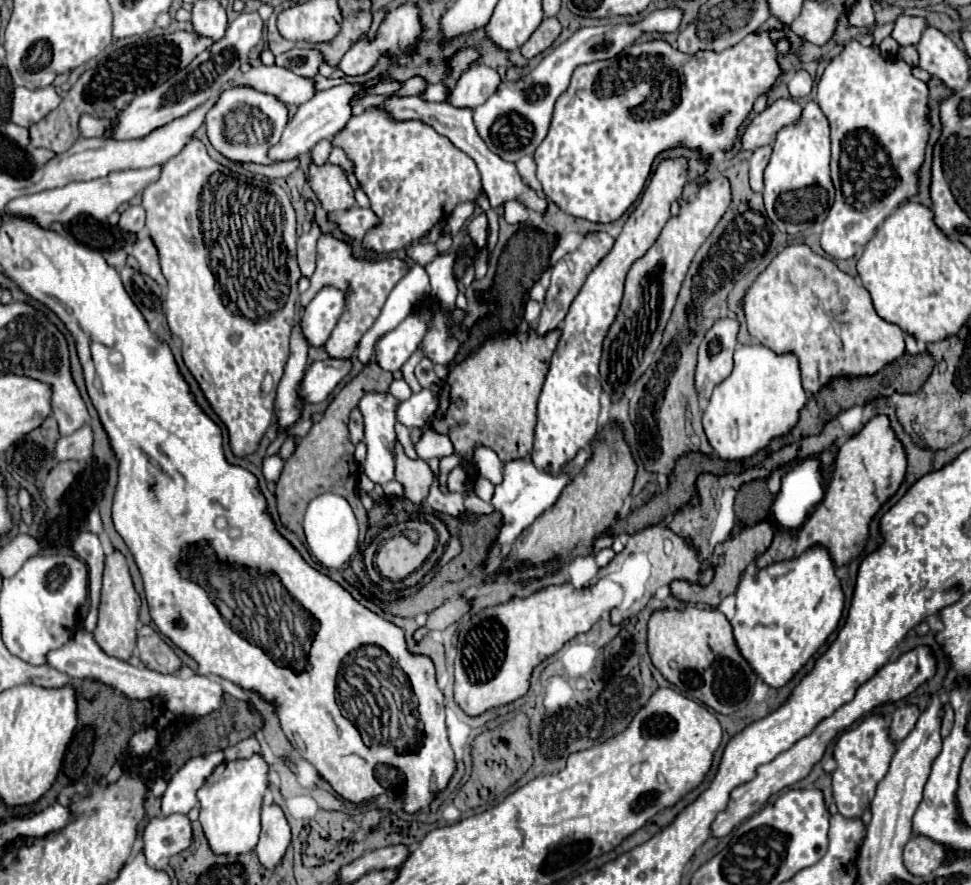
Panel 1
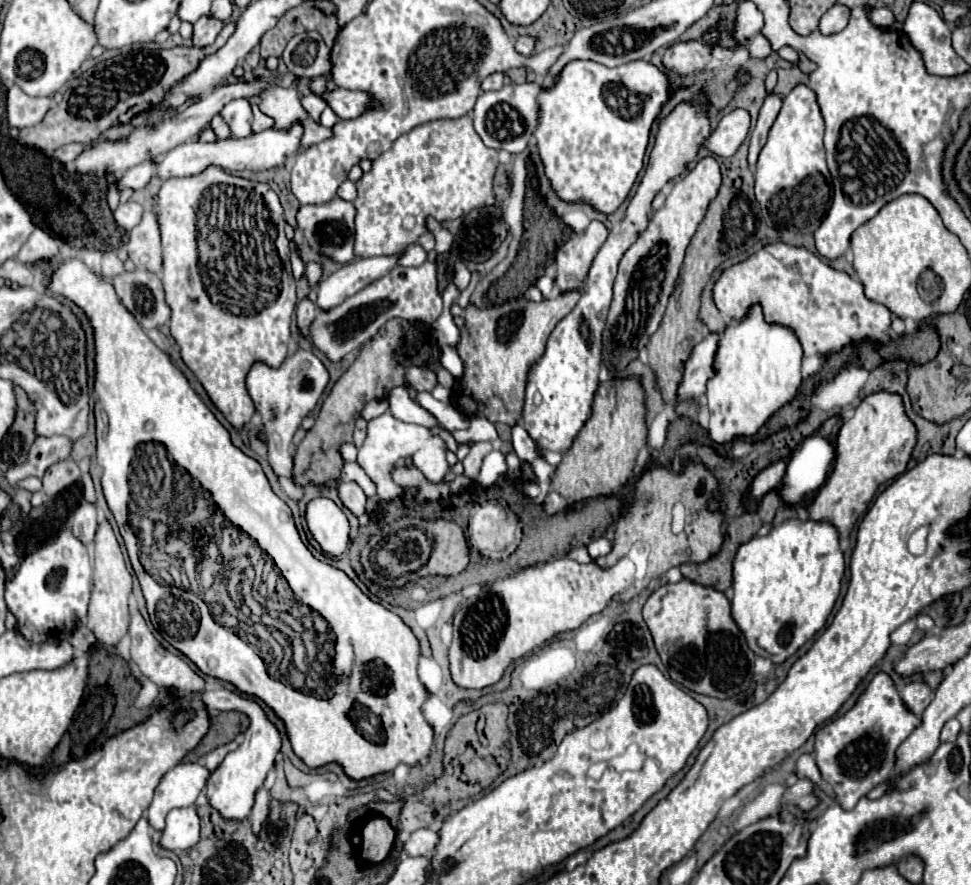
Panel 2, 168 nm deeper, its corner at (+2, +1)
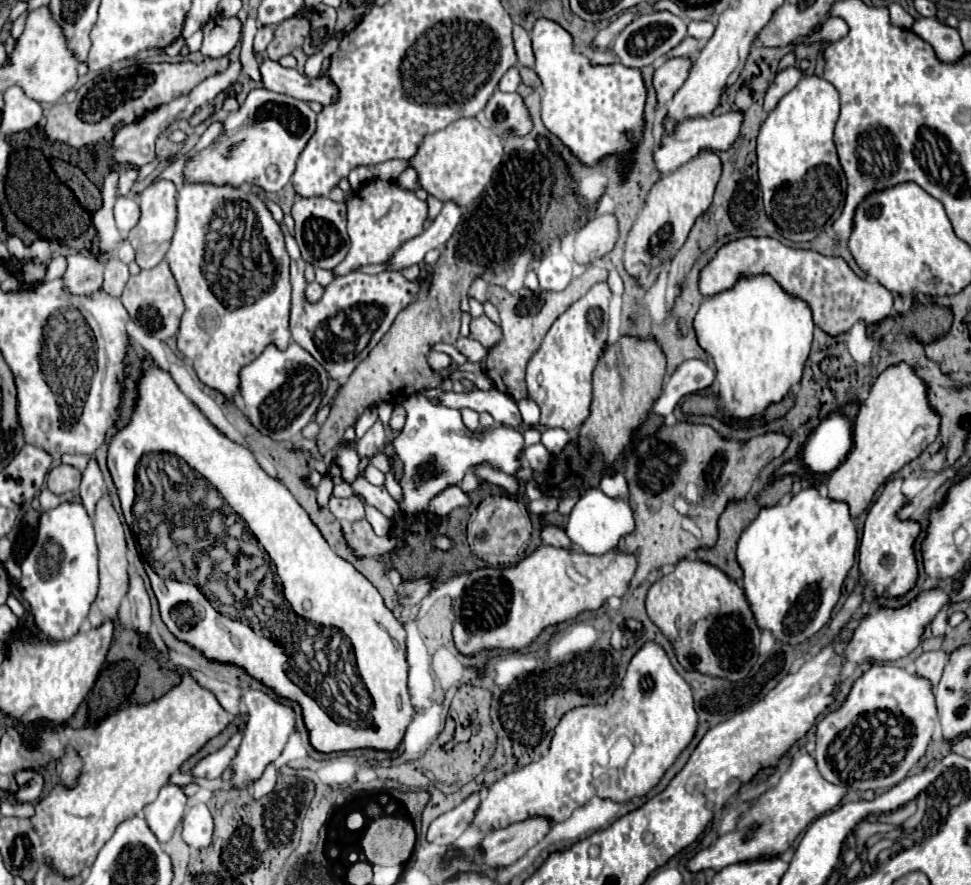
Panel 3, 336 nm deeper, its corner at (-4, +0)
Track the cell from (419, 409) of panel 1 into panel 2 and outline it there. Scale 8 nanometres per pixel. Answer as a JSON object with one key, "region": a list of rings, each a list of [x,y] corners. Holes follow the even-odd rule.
{"region":[[[386,399],[370,401],[370,403],[366,403],[366,407],[362,409],[362,419],[364,419],[364,421],[370,421],[370,419],[382,415],[386,409],[388,409],[388,401],[386,401]]]}

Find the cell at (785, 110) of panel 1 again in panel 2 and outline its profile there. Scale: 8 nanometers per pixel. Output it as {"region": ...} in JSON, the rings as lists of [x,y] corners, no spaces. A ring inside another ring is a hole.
{"region":[[[734,109],[724,115],[714,127],[712,133],[704,139],[704,149],[720,157],[732,157],[738,151],[738,145],[746,139],[750,129],[750,115],[744,109]]]}

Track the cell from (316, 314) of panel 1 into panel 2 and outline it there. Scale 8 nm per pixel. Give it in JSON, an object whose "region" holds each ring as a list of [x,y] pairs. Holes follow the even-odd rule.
{"region":[[[402,253],[380,255],[380,257],[356,259],[352,263],[346,263],[342,269],[338,269],[334,275],[330,275],[326,281],[320,283],[318,307],[330,309],[334,305],[340,305],[346,297],[358,293],[362,287],[382,279],[398,265],[400,255]]]}

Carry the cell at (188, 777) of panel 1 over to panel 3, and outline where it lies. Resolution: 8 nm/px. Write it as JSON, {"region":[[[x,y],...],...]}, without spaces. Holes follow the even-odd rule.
{"region":[[[166,784],[160,790],[158,798],[144,808],[146,822],[160,842],[166,842],[172,838],[176,824],[184,816],[186,802],[188,802],[188,796],[184,794],[182,786]]]}

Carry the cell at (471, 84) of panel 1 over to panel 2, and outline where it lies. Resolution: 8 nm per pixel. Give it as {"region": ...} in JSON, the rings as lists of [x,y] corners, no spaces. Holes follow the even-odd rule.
{"region":[[[492,73],[482,83],[482,91],[498,91],[498,89],[502,89],[502,85],[504,85],[504,73]]]}

